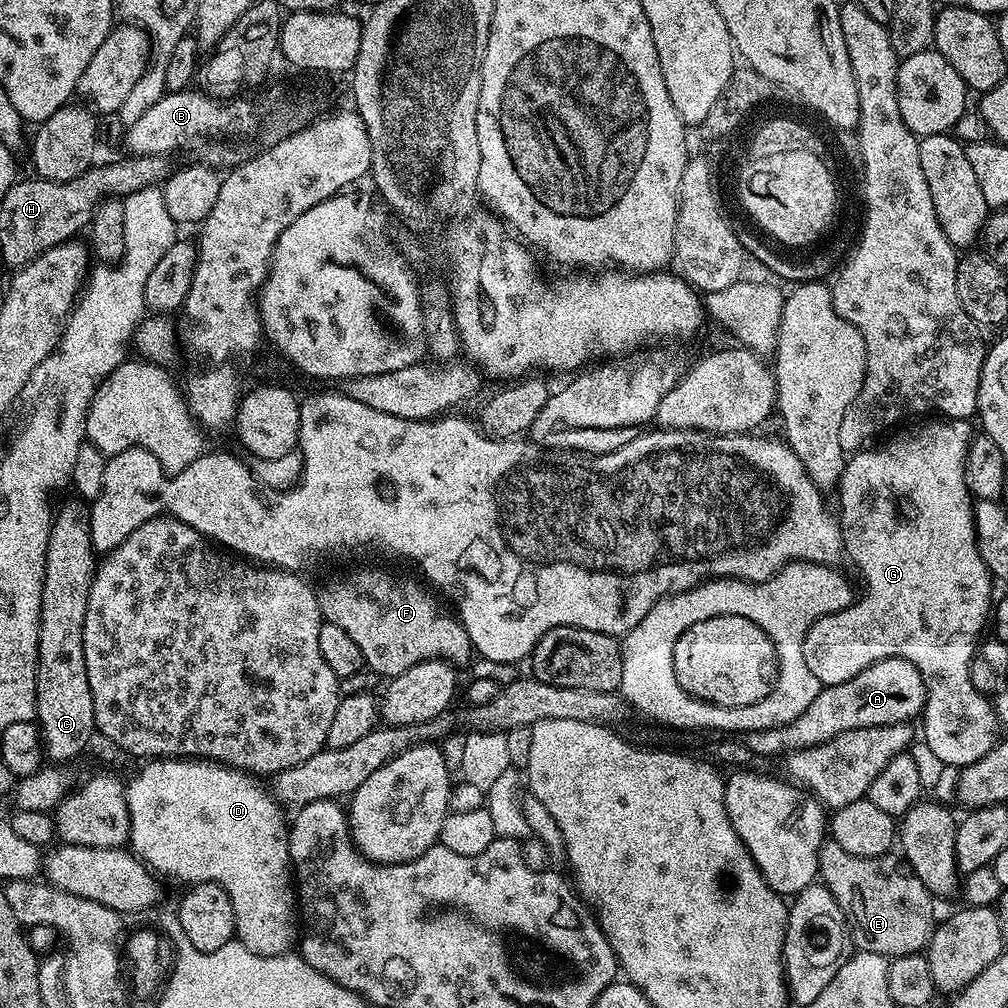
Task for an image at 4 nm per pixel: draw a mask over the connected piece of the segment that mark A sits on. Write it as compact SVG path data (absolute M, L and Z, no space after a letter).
M886 658L882 662L866 666L862 674L846 682L821 687L818 698L814 698L814 702L794 722L761 732L745 732L742 739L746 746L750 746L753 757L783 758L789 752L806 750L810 746L830 742L838 738L838 734L846 734L846 730L862 730L866 726L890 726L915 721L915 716L917 719L923 713L927 703L928 690L922 674L918 674L918 666L906 662L904 658Z

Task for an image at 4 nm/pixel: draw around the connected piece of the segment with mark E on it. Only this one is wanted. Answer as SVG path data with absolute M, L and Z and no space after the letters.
M828 838L820 848L818 876L848 915L852 938L859 951L877 952L891 958L927 949L938 923L936 908L932 905L934 897L899 855L858 858L846 854L842 846Z

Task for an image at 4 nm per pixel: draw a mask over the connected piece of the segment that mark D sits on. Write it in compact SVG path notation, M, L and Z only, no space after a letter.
M152 758L136 777L126 784L128 793L128 813L130 814L130 830L128 831L128 844L131 851L143 864L148 865L157 877L165 881L177 880L183 886L205 884L214 882L221 884L230 894L230 902L234 902L234 918L236 919L235 939L241 940L246 950L254 950L254 954L263 956L282 956L291 953L298 944L298 893L294 883L292 859L288 849L289 821L284 820L285 809L279 800L272 795L267 787L259 784L257 777L241 768L230 768L227 764L217 763L215 760L201 760L199 758Z

